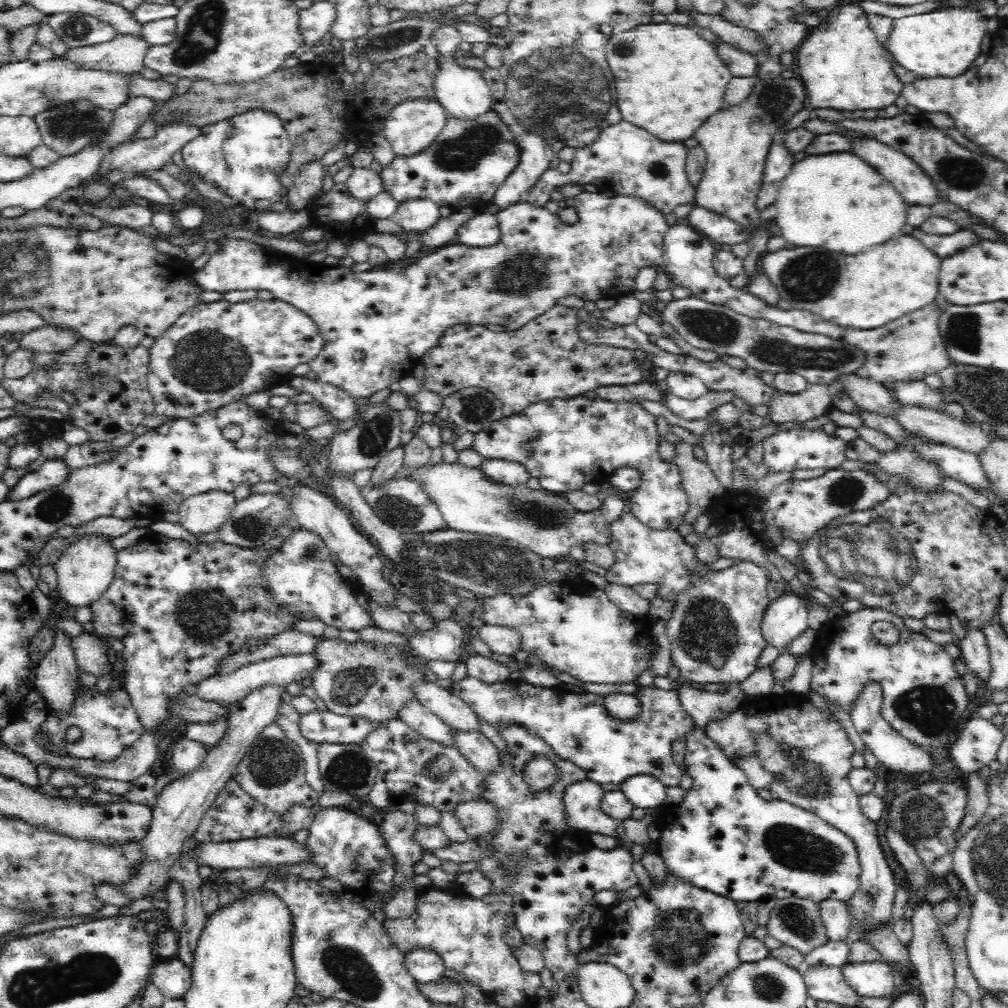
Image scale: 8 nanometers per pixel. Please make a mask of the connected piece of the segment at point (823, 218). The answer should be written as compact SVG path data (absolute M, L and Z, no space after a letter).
M850 152L807 155L801 162L793 163L793 168L780 184L775 205L778 206L778 212L773 222L790 244L797 247L826 244L826 248L840 248L844 254L858 254L892 238L907 223L909 208L890 181L886 181L872 166Z

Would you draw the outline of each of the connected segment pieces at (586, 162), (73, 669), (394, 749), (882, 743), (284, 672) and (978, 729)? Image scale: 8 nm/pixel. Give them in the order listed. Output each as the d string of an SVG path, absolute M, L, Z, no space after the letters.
M624 119L612 126L607 126L601 130L594 144L580 148L575 152L575 157L571 162L572 169L568 174L561 174L556 169L546 170L538 178L536 184L532 186L532 190L528 194L524 194L520 201L530 204L534 207L544 207L551 200L551 194L554 189L563 185L594 185L598 188L598 192L612 191L616 195L630 196L636 199L644 200L644 203L654 207L660 213L671 214L673 210L681 204L695 203L695 187L690 185L686 173L686 160L688 149L682 142L664 142L656 136L652 136L650 132L646 132L644 128L640 128Z
M54 629L54 646L36 665L35 689L52 712L68 712L74 704L79 667L71 643L70 636Z
M399 719L384 722L383 726L372 730L360 745L369 759L377 766L374 787L366 797L368 798L367 803L372 807L396 808L403 802L416 802L436 807L436 809L440 809L440 812L453 811L458 804L474 799L480 800L482 792L484 792L482 791L484 788L483 774L476 770L456 747L444 746L426 739Z
M869 683L864 686L862 693L858 694L858 698L851 709L849 715L852 718L852 723L854 723L854 727L864 740L865 746L873 752L877 762L880 762L882 766L886 766L887 769L906 772L906 774L926 774L926 772L930 772L934 768L934 760L928 754L927 748L915 745L890 727L882 717L882 704L883 693L880 685Z
M312 652L306 655L278 656L272 659L254 662L254 664L242 666L242 668L230 672L230 674L224 674L224 676L216 674L202 680L202 682L197 685L195 694L198 698L203 698L204 701L213 701L229 706L231 703L240 701L245 696L248 696L252 690L258 690L258 688L262 688L262 686L274 684L275 686L286 688L295 681L301 682L321 666L321 661L315 658L316 656L315 652Z
M970 718L948 749L958 770L976 773L996 759L1003 740L1002 730L984 718Z

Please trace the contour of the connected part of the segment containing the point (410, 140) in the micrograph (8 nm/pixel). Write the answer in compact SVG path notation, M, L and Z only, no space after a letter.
M434 97L404 100L388 112L383 124L383 136L388 139L398 156L410 157L428 148L431 142L436 140L436 136L442 132L448 118L444 107Z

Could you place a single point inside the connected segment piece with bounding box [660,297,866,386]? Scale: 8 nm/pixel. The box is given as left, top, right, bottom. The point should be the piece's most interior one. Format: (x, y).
(765, 346)

